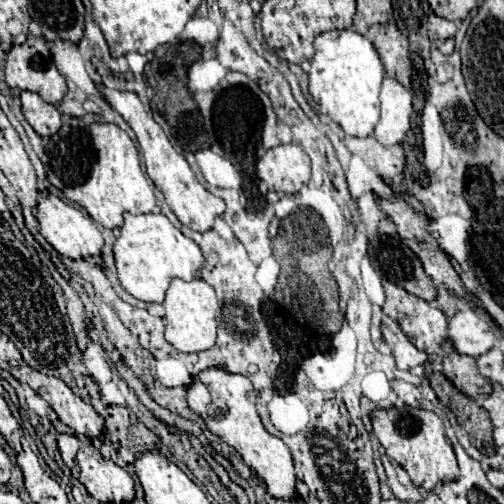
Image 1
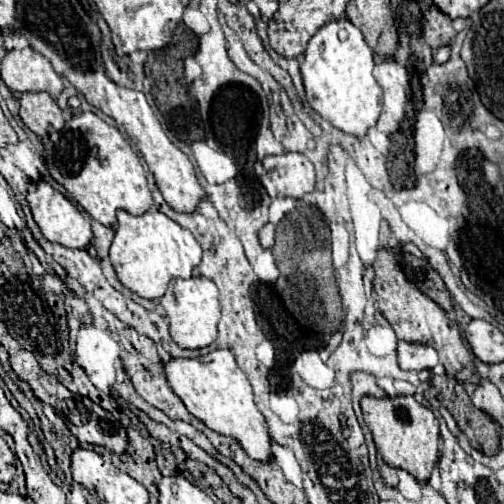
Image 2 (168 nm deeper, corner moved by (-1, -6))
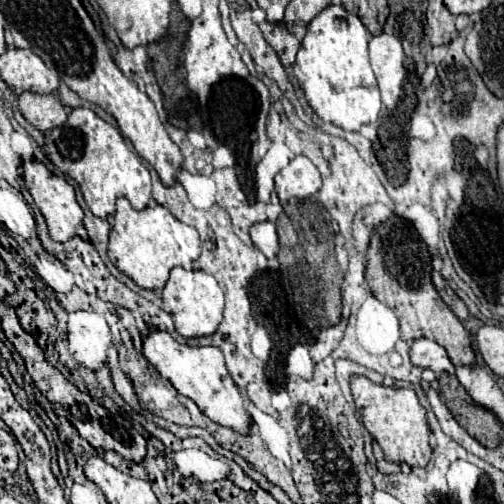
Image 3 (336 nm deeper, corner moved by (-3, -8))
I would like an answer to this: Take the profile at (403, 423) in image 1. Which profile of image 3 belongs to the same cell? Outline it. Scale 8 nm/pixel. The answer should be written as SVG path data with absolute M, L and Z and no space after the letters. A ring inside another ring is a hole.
M354 376L350 380L352 396L356 402L356 408L362 410L362 422L366 430L372 434L372 438L378 442L378 446L384 452L384 458L388 462L402 464L406 462L408 466L420 466L426 468L432 456L430 448L430 426L426 418L426 408L418 402L416 392L412 388L388 388L388 386L378 386L370 382L364 376Z

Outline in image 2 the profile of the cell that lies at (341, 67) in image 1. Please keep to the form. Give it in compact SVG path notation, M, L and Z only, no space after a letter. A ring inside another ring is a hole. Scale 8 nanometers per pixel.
M344 16L332 20L310 38L300 64L306 100L338 130L352 136L364 136L366 130L376 124L382 110L382 88L376 82L372 68L374 52L364 42L362 32Z

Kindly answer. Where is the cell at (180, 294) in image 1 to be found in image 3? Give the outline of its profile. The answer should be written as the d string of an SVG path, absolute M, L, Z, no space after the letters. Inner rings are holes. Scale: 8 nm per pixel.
M180 266L172 268L170 280L162 288L162 300L164 300L164 306L168 306L170 314L174 316L176 332L182 338L212 336L216 332L220 320L222 320L224 292L218 286L218 282L202 270L184 270Z

